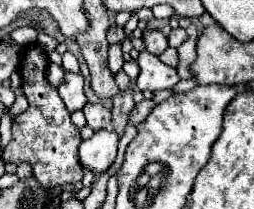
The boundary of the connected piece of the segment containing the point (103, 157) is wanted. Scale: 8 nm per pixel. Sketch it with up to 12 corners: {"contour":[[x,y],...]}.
{"contour":[[96,130],[80,144],[80,164],[92,172],[116,160],[120,136]]}

